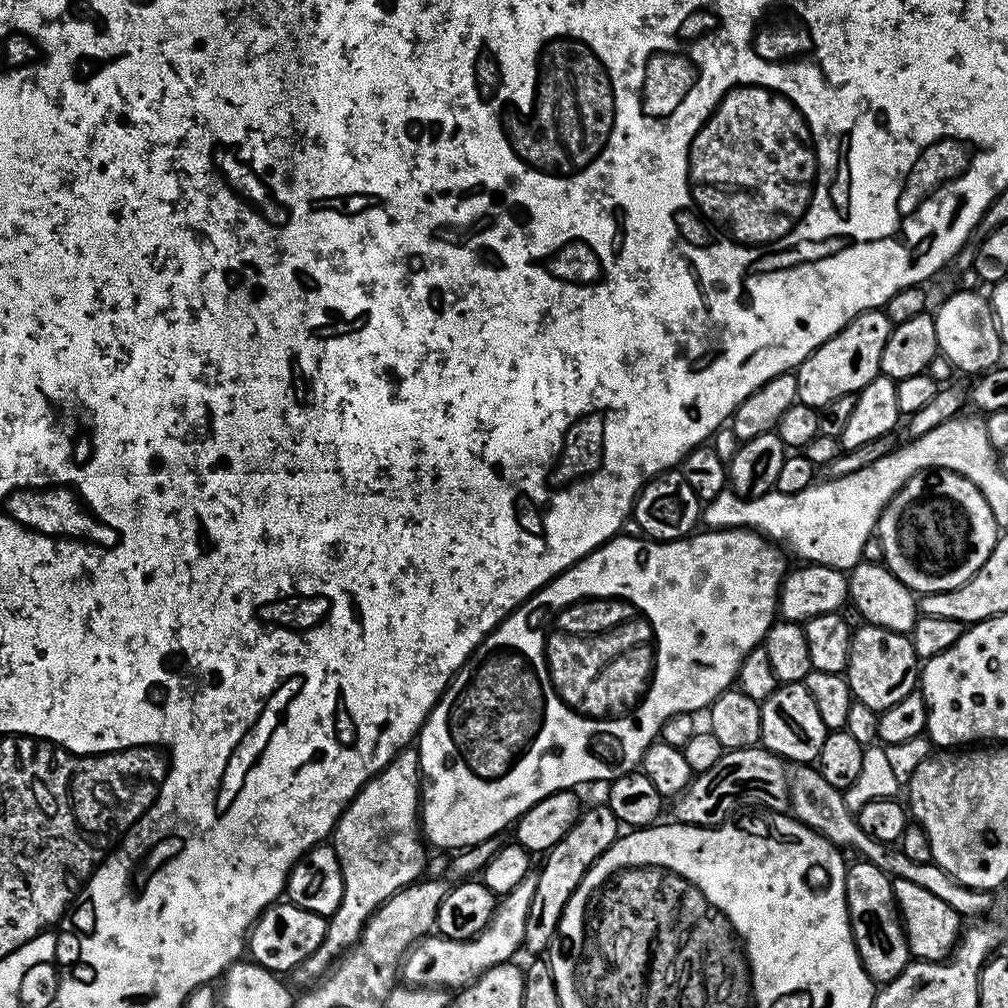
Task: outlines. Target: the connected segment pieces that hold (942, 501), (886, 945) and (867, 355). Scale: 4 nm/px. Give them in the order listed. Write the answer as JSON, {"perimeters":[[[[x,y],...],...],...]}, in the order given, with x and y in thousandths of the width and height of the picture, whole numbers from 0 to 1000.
{"perimeters":[[[[922,466],[909,468],[889,487],[885,497],[873,509],[868,531],[877,547],[876,559],[882,567],[894,576],[906,589],[941,587],[953,583],[982,554],[988,541],[990,521],[978,494],[956,472],[948,468]]],[[[853,853],[850,857],[840,858],[837,886],[841,896],[841,914],[855,958],[866,974],[873,978],[880,977],[889,972],[903,955],[901,928],[897,925],[889,889],[885,886],[885,873],[877,870],[871,858]]],[[[877,308],[856,310],[848,313],[834,329],[808,346],[794,360],[794,364],[789,366],[788,372],[792,379],[791,398],[811,407],[817,407],[820,401],[825,401],[836,393],[844,394],[853,390],[865,376],[874,372],[875,347],[886,324],[885,316]]]]}

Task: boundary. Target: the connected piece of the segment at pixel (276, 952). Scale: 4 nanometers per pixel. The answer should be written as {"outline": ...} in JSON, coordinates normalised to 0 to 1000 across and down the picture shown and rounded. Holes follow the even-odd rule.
{"outline":[[[275,895],[268,901],[263,901],[258,906],[258,912],[253,914],[248,928],[252,935],[244,935],[245,943],[254,956],[266,961],[269,965],[281,966],[289,962],[297,961],[298,956],[323,931],[325,926],[325,913],[315,907],[308,907],[308,903],[300,903],[289,895]],[[256,933],[262,933],[264,937],[256,937]]]}

